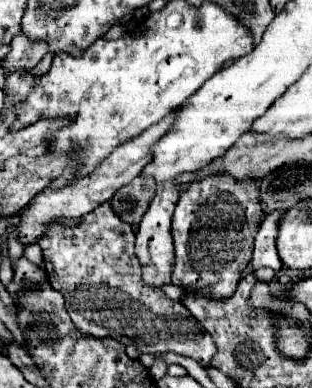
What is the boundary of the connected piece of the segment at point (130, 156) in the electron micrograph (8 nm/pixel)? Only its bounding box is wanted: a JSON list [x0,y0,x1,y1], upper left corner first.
[17,109,179,245]

